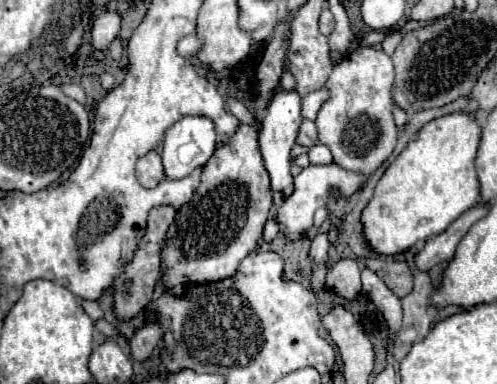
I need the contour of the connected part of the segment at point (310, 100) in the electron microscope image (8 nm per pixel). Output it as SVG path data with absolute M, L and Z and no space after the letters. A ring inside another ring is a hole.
M321 88L321 90L315 90L315 92L307 94L307 96L301 100L301 102L303 102L303 108L301 108L303 118L307 118L307 120L315 120L317 112L319 112L321 104L327 100L327 96L329 96L327 88Z

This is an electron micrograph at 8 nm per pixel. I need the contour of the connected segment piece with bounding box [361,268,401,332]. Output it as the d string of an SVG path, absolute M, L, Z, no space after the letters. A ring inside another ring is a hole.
M363 268L361 282L363 282L363 294L367 294L371 302L383 312L389 330L397 332L401 328L401 300L369 268Z

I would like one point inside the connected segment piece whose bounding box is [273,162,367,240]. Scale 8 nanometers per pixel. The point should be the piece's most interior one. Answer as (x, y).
(314, 186)

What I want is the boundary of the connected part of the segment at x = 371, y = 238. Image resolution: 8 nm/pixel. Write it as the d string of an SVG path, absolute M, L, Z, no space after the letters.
M449 114L423 126L413 142L389 164L373 198L361 214L367 246L379 256L393 256L441 234L453 220L479 200L473 166L481 128L471 114Z

